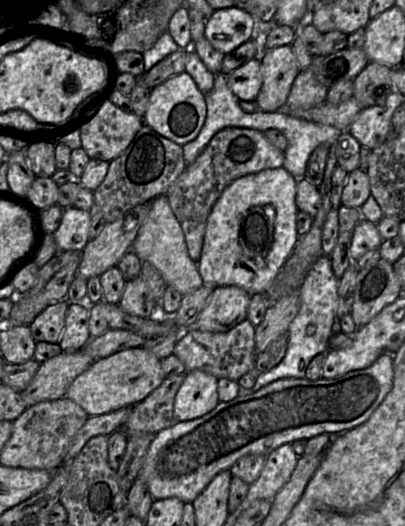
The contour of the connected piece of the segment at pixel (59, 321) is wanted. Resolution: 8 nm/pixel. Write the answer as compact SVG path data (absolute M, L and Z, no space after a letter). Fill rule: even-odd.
M67 299L47 306L29 324L35 342L59 343L63 334L66 314L69 308Z

